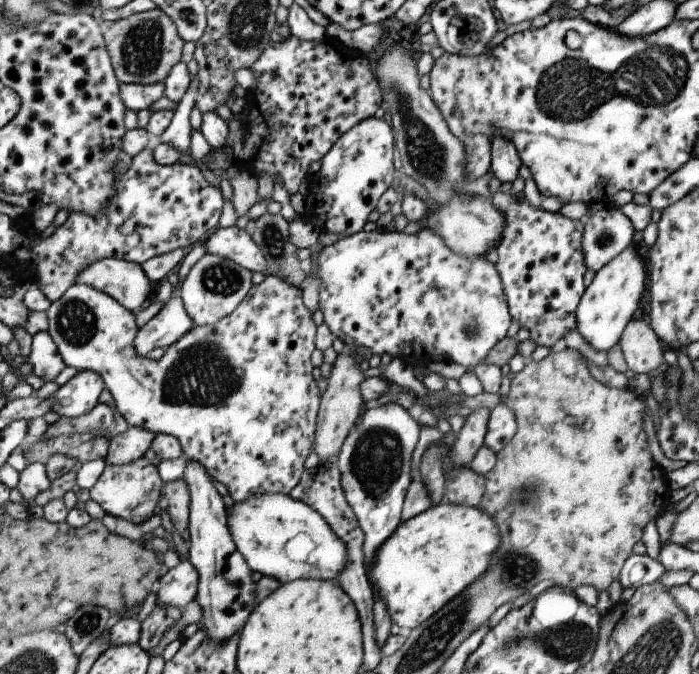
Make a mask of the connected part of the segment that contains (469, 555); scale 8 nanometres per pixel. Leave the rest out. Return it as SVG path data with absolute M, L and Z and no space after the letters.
M443 500L409 520L400 522L385 544L377 550L377 558L373 558L375 562L366 578L371 578L373 590L385 602L391 623L397 624L402 632L406 632L420 626L421 622L436 614L449 603L449 600L467 590L471 582L477 582L485 574L485 570L489 570L489 560L493 558L497 546L497 522L493 522L493 518L485 514L485 510L479 510L477 506L461 506Z

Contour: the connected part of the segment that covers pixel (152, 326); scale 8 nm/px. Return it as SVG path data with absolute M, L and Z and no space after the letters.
M173 295L151 320L138 328L133 338L133 350L141 358L145 358L145 354L154 348L165 350L186 334L191 324L193 322L185 314L180 298Z

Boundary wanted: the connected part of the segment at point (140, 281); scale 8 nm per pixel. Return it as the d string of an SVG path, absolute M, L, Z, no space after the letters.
M115 258L95 260L77 274L74 284L85 284L107 294L134 316L142 311L141 304L155 289L139 265Z

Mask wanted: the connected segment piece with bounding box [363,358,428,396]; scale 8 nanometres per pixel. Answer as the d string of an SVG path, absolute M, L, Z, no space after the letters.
M392 358L392 360L384 368L374 367L368 365L368 369L363 371L363 377L373 378L381 375L389 383L397 384L402 388L409 388L415 396L424 396L427 389L416 380L412 374L412 367L406 365L401 359Z

